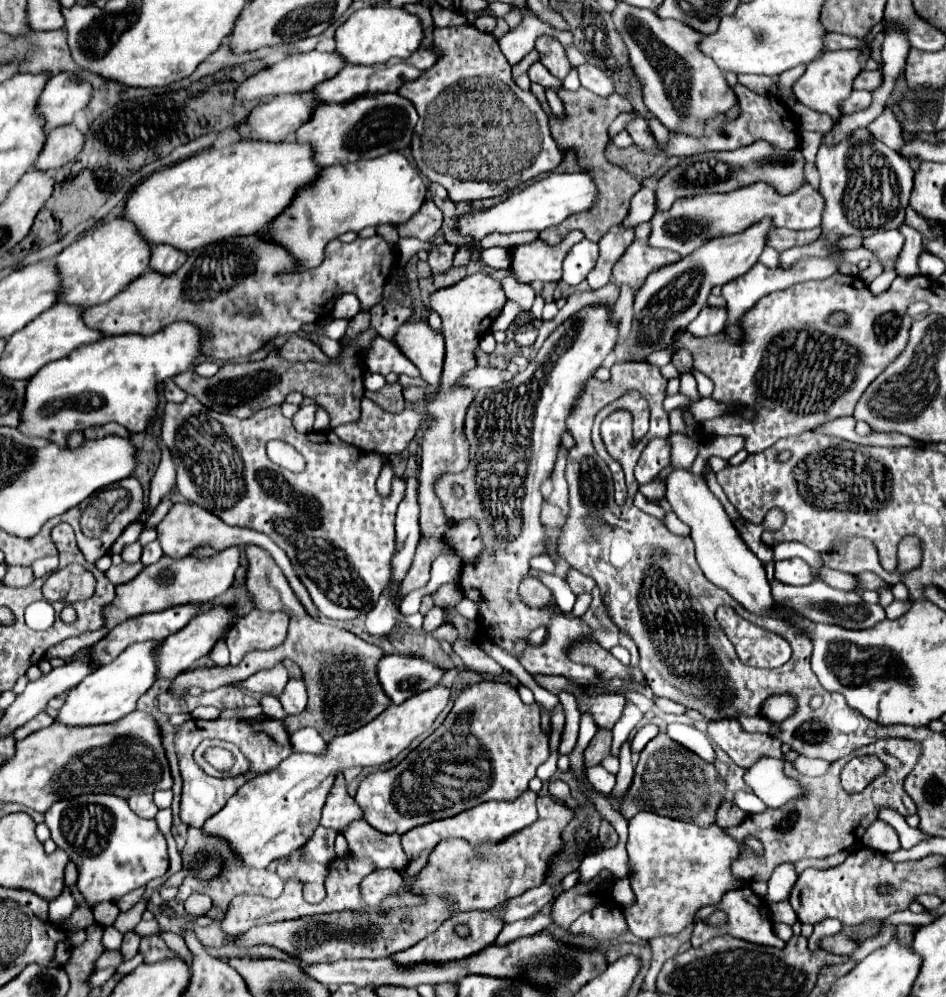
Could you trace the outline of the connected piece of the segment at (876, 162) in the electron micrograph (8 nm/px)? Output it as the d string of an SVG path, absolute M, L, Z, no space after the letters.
M858 130L834 148L822 146L816 156L816 168L820 172L820 194L826 200L826 208L822 214L822 234L810 246L790 248L782 252L778 266L790 268L798 264L798 260L818 256L836 260L836 268L840 274L858 276L858 266L840 260L836 242L844 236L872 236L882 230L898 228L904 222L904 210L910 200L914 172L908 160L904 160L898 152L894 152L880 140L874 140L868 130Z

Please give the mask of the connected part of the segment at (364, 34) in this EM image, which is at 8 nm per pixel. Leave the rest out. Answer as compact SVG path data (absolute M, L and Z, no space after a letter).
M372 6L356 10L338 30L336 30L336 52L350 64L384 64L390 58L408 58L420 48L424 38L422 22L418 16L394 6Z

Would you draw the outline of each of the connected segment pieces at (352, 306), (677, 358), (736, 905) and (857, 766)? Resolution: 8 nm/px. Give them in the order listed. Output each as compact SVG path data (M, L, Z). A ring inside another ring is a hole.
M342 294L332 308L332 318L344 318L344 320L352 320L360 310L360 302L356 296L352 294Z
M680 350L680 352L676 352L674 354L674 358L672 358L672 362L674 362L674 366L678 368L680 366L680 372L684 374L684 372L692 372L694 368L692 368L692 364L694 364L694 356L692 354L688 354L686 350Z
M740 888L740 890L734 890L734 892L728 892L722 902L719 905L706 906L701 908L695 916L694 920L694 934L692 934L692 942L696 946L702 946L704 942L708 942L710 938L714 936L720 936L720 934L730 934L730 936L736 936L736 938L742 938L746 942L752 942L752 944L762 944L762 946L774 946L774 948L784 948L784 942L774 934L772 930L772 920L770 920L770 914L768 914L768 908L764 910L763 903L759 896L757 896L750 888ZM714 910L724 910L728 915L727 926L706 926L702 920L706 920L708 916Z
M874 756L852 758L846 768L842 770L842 786L846 792L862 792L872 778L884 772L884 764Z

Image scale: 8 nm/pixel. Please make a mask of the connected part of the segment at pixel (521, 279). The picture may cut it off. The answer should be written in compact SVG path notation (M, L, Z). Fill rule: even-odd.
M580 230L570 232L560 244L550 246L544 240L536 238L534 242L520 244L512 252L512 272L518 284L530 284L534 280L552 282L562 278L562 260L568 250L580 242L584 234Z

